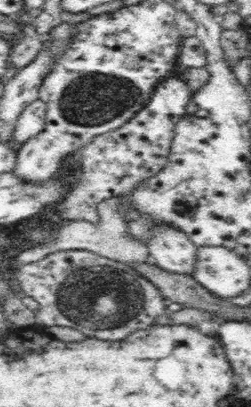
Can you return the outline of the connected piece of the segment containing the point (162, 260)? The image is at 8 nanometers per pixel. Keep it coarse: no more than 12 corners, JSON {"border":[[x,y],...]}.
{"border":[[154,222],[151,261],[181,275],[195,271],[198,246],[178,227]]}

